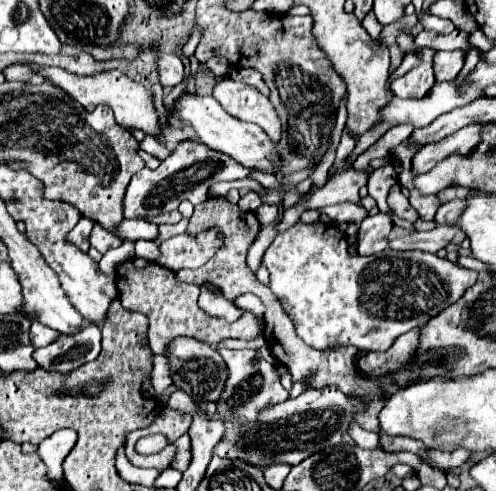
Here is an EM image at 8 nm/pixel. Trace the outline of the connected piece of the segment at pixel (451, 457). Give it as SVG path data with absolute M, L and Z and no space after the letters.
M433 449L429 453L423 453L423 461L429 461L431 467L437 467L437 469L455 469L455 467L461 467L463 463L467 463L471 459L473 451L467 451L467 449L455 449L455 451L439 451L439 449Z

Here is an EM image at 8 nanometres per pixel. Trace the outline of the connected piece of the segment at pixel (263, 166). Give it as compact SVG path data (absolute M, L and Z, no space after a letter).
M181 95L175 103L175 115L181 121L187 121L195 127L201 143L205 143L209 149L221 151L229 157L233 157L237 163L249 169L267 171L275 175L275 169L279 169L279 155L275 153L275 143L259 129L255 123L245 123L235 117L231 117L213 97L199 97L199 95Z

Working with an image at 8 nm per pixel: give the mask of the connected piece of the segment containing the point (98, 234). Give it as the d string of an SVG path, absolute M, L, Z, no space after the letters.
M95 223L93 231L91 231L91 247L95 247L99 253L107 253L113 247L119 247L121 239L113 237L107 229L103 229L99 223Z

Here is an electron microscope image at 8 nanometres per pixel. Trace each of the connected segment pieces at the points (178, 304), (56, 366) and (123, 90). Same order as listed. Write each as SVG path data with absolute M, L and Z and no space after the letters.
M119 265L117 267L117 287L119 287L119 299L121 305L129 311L141 311L149 317L149 345L153 349L153 353L157 355L165 355L167 357L167 345L171 345L171 341L175 337L195 337L203 343L215 345L221 343L225 339L255 339L257 335L261 335L259 323L255 319L253 313L245 311L241 319L237 319L235 323L227 323L225 319L217 319L207 315L199 305L197 305L197 297L199 297L199 287L197 285L189 285L189 283L181 283L175 273L167 267L125 267Z
M85 323L77 335L59 335L51 345L35 349L33 359L47 371L71 373L101 353L101 333L97 325Z
M31 65L35 71L43 73L49 83L55 83L63 91L67 91L75 101L79 101L87 111L95 109L97 105L107 105L115 113L115 121L123 129L143 129L147 135L161 135L161 123L157 117L157 109L153 103L153 93L147 91L143 85L131 81L127 75L121 71L103 71L91 77L81 77L75 73L69 73L59 67L41 67L41 65Z

